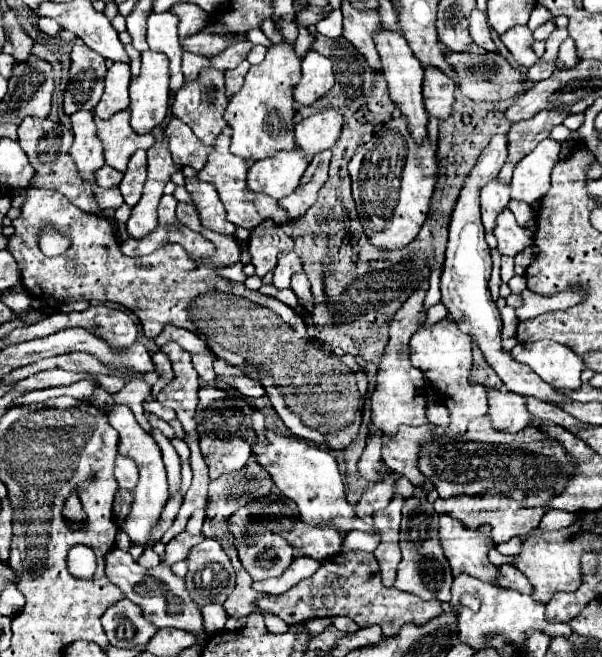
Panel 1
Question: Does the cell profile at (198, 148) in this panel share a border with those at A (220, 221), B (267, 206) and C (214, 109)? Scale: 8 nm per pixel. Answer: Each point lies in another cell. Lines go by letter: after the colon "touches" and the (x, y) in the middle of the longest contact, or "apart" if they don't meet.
A: touches (191, 166)
B: touches (207, 157)
C: touches (191, 129)

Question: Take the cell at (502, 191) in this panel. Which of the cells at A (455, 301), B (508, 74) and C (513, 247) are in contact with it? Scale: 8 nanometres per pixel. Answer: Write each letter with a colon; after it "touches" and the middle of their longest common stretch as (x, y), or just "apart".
A: touches (480, 202)
B: apart
C: touches (496, 218)

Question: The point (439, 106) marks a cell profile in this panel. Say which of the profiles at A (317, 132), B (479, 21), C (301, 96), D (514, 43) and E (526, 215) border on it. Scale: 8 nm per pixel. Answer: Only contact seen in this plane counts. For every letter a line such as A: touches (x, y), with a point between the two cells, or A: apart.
A: apart
B: apart
C: apart
D: apart
E: apart

